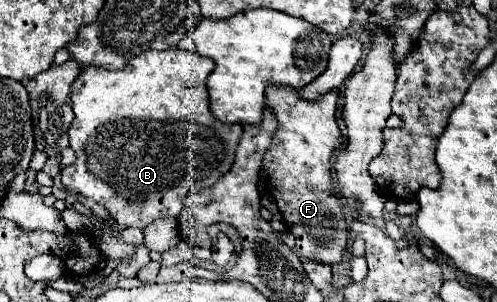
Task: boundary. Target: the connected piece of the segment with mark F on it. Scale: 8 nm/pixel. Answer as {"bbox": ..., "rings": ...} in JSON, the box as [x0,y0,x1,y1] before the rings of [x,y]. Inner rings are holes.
{"bbox":[262,86,348,264],"rings":[[[266,86],[266,106],[272,108],[278,118],[278,130],[272,136],[272,144],[262,160],[262,168],[268,174],[270,194],[278,210],[282,212],[288,230],[296,236],[294,252],[300,258],[316,260],[322,264],[340,262],[342,250],[348,244],[348,220],[344,220],[346,218],[344,204],[335,193],[330,176],[330,156],[334,148],[342,144],[342,132],[336,124],[336,102],[338,90],[330,90],[330,94],[324,94],[318,102],[304,102],[304,98],[298,98],[298,90],[294,90],[292,86]]]}

